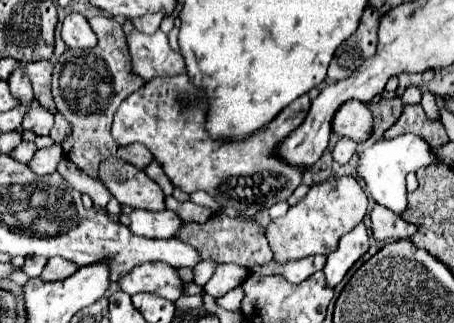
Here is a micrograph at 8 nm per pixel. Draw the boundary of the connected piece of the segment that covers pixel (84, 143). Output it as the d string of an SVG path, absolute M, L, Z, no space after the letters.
M92 16L88 22L98 36L98 44L88 50L80 50L80 48L66 50L60 58L56 58L54 72L52 72L54 104L58 112L62 112L72 124L72 136L62 142L64 154L82 172L86 172L92 178L96 178L100 160L108 156L118 156L142 170L154 160L150 150L144 144L118 146L110 134L110 126L120 102L126 96L130 96L136 88L144 86L144 82L130 74L128 44L124 42L126 36L122 32L122 26L108 16Z

